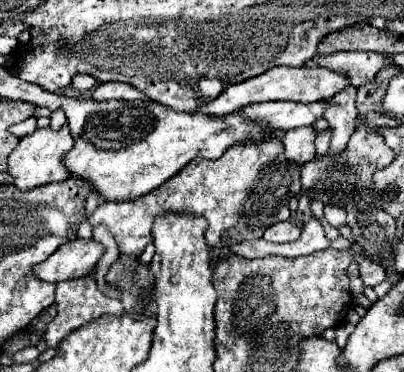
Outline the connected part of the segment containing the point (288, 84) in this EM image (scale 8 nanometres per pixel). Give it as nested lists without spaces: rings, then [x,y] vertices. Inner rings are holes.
[[[275,66],[255,78],[249,78],[245,82],[229,86],[217,100],[199,104],[197,112],[205,112],[211,116],[225,116],[231,114],[247,104],[259,104],[259,102],[271,102],[271,100],[291,100],[291,102],[317,102],[327,100],[335,94],[339,94],[343,88],[347,88],[351,82],[343,72],[331,72],[329,68],[289,68],[289,66]]]

